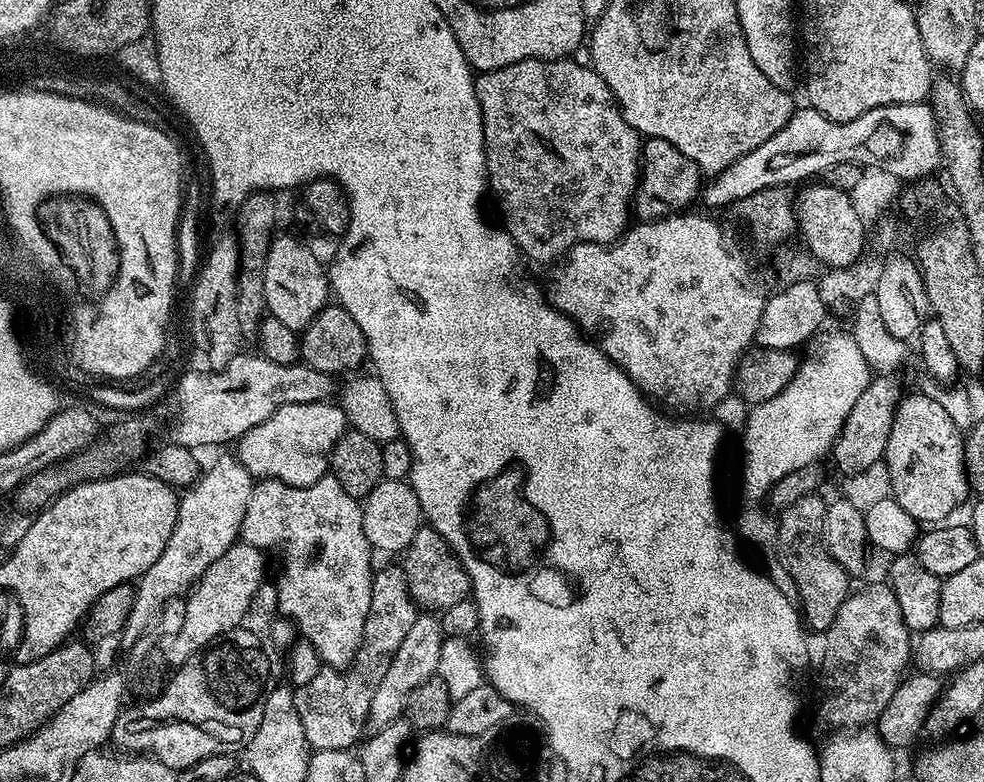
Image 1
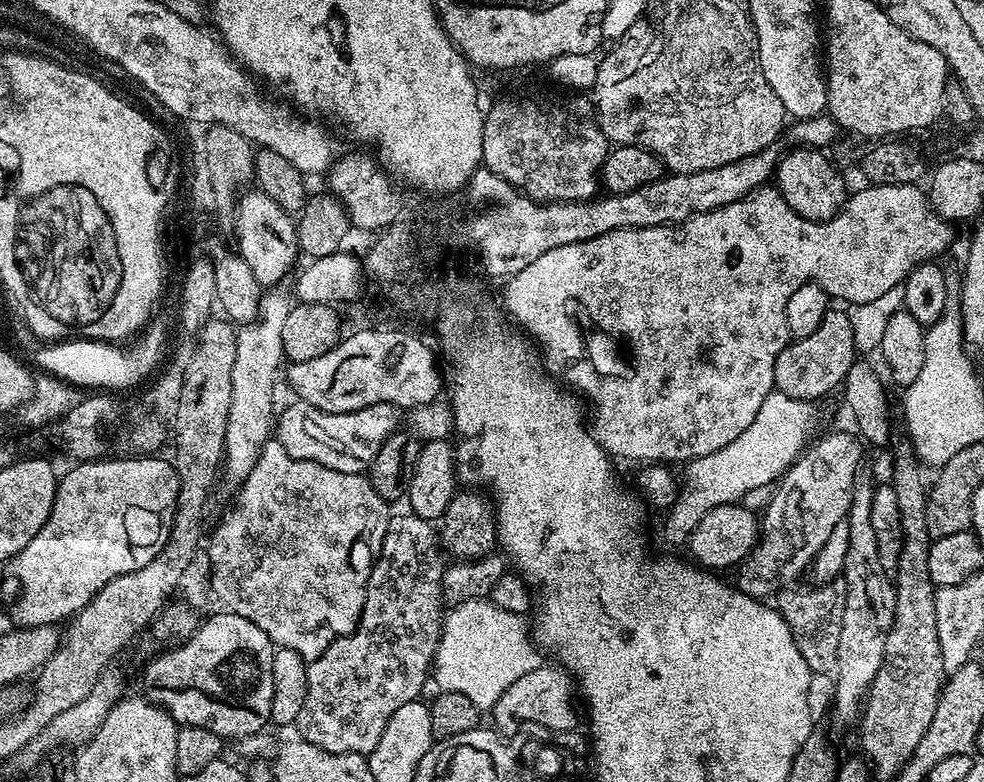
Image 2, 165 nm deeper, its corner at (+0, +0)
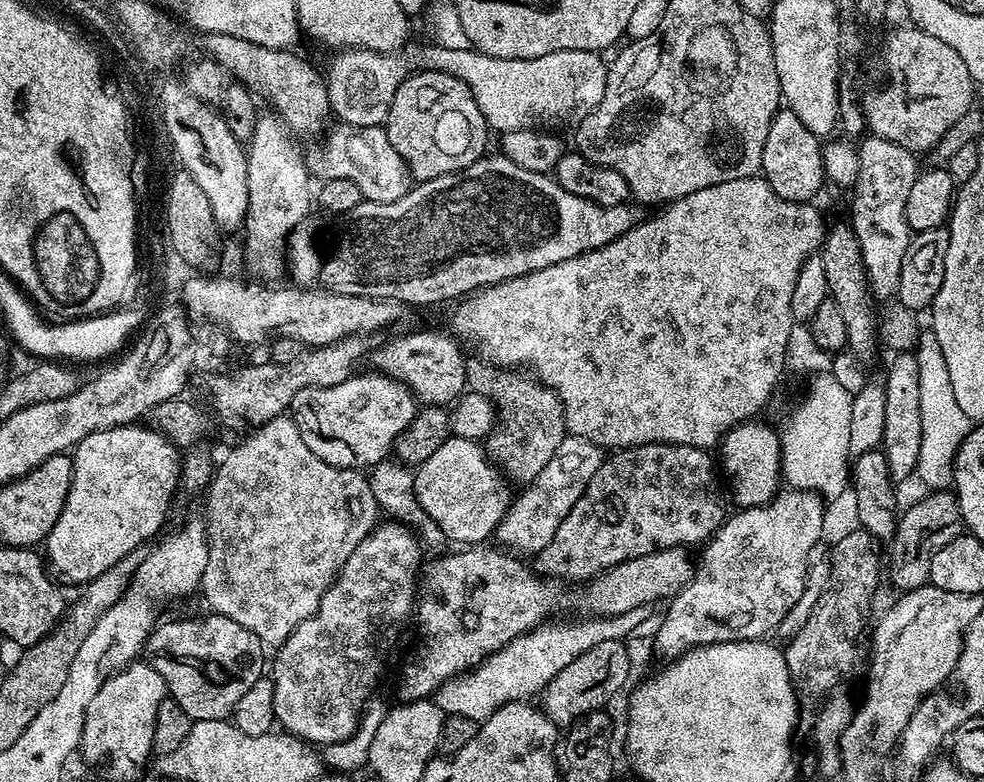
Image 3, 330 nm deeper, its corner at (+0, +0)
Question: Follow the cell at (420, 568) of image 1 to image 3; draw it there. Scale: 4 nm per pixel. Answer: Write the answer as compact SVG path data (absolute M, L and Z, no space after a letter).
M483 358L475 359L469 359L465 366L467 391L476 392L482 398L488 399L492 405L495 405L495 411L498 413L495 427L486 437L487 457L513 485L527 486L532 484L534 478L538 478L538 474L542 474L546 462L550 462L550 458L554 458L554 454L558 454L558 446L562 446L564 441L566 429L562 402L554 389L547 388L545 384L523 371L500 368L496 364L488 363Z

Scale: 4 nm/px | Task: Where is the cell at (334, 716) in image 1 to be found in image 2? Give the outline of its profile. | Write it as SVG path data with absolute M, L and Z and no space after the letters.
M413 514L393 515L389 519L382 550L376 557L376 565L372 567L370 582L366 586L366 598L356 629L337 638L308 665L306 702L302 702L302 710L296 719L303 739L322 750L357 752L367 756L374 746L378 746L378 738L382 738L382 730L386 730L390 714L406 702L421 699L420 691L424 683L429 683L430 665L439 644L445 567L446 560L433 521Z

